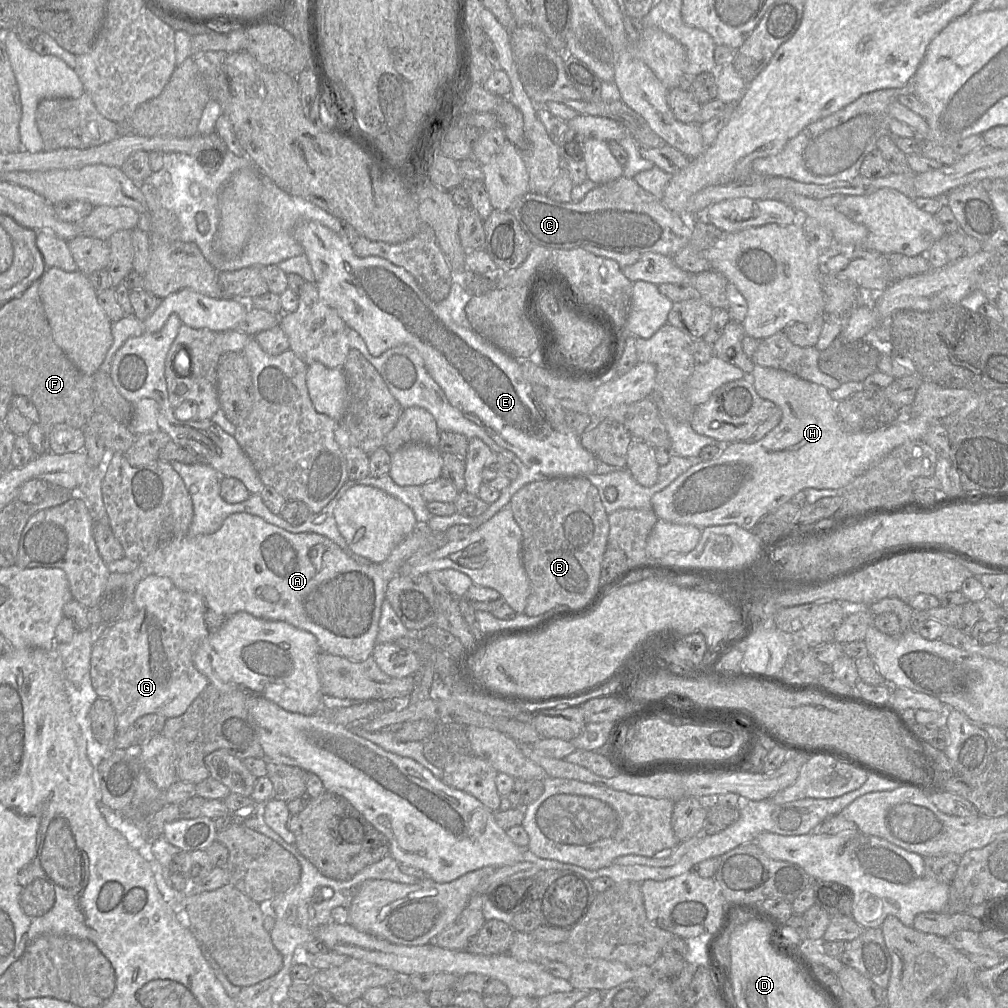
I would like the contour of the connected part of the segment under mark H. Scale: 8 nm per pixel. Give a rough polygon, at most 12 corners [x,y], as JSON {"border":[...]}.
{"border":[[755,364],[781,409],[655,493],[658,519],[751,531],[934,425],[847,432],[825,386]]}

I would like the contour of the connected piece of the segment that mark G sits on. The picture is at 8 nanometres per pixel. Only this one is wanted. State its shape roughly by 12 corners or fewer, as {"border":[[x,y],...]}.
{"border":[[150,575],[136,614],[92,648],[98,697],[125,732],[178,717],[210,684],[194,666],[204,599]]}

